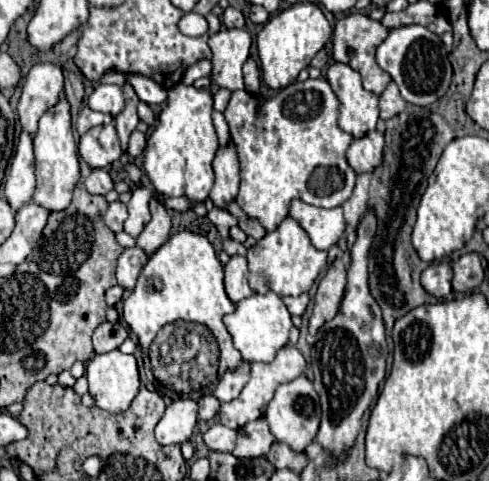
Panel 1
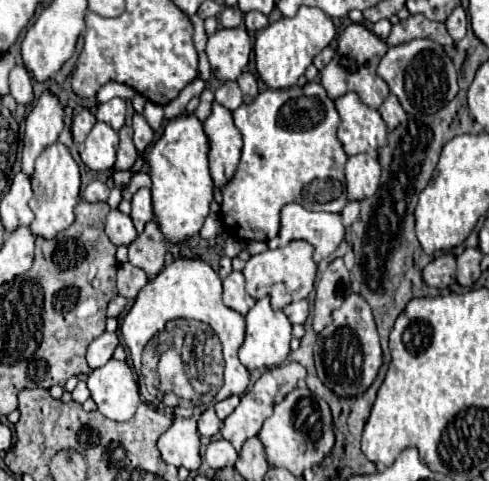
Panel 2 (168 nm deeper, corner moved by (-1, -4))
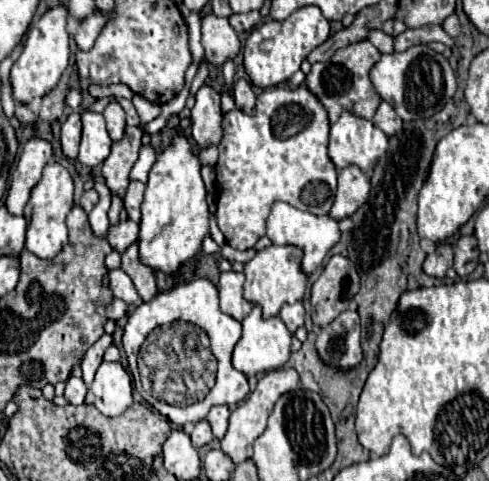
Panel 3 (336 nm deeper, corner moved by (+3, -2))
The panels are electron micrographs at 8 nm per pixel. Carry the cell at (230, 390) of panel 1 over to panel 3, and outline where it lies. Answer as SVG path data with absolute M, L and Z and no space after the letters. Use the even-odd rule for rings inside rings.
M213 406L207 414L207 420L213 428L213 434L217 440L221 440L225 436L227 430L227 418L229 418L229 408L227 406Z

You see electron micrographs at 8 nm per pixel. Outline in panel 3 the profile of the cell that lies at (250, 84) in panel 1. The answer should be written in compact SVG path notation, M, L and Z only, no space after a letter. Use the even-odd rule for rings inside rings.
M237 80L233 86L233 92L235 92L235 104L239 110L247 114L255 112L255 92L247 80Z

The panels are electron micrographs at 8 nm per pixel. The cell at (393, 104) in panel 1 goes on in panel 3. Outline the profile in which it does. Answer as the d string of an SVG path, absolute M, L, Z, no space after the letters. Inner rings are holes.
M381 102L377 108L377 114L373 116L373 124L377 128L381 128L387 136L393 136L399 128L401 128L401 118L397 116L397 112L393 110L393 106L389 102Z

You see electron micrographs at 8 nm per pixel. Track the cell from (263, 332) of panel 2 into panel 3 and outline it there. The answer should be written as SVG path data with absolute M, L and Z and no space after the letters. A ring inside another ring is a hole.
M253 306L251 314L243 320L243 336L233 350L233 366L239 372L243 372L245 376L255 376L259 372L277 370L277 368L285 366L285 362L289 360L289 354L291 354L289 344L291 344L291 332L281 322L281 318L273 316L273 318L265 320L261 316L261 308Z

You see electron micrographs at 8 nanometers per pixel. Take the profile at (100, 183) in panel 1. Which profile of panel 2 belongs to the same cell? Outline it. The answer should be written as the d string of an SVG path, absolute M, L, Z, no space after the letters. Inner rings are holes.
M93 180L83 192L83 198L87 202L105 202L107 196L109 196L109 186L105 182L99 182L99 180Z

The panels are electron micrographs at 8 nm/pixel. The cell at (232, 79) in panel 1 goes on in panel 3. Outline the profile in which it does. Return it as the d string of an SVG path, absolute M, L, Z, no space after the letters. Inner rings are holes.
M209 14L203 16L201 24L203 24L201 44L205 48L205 60L209 64L223 66L227 60L233 60L239 54L241 50L239 36L227 18Z

